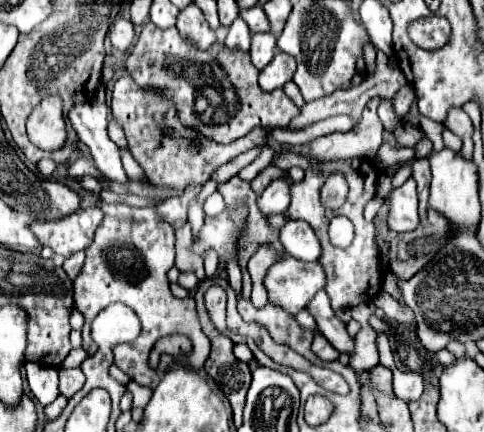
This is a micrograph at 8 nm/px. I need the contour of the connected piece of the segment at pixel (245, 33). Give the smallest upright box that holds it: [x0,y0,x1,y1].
[225,17,251,51]

